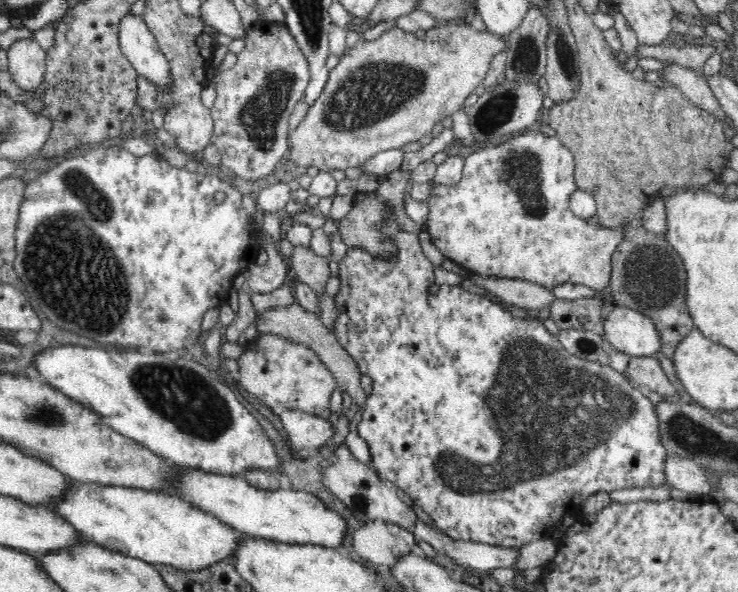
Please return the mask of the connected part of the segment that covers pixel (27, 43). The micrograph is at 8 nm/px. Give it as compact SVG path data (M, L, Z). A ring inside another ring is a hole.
M34 39L14 42L8 49L8 72L22 90L38 88L45 78L46 51Z

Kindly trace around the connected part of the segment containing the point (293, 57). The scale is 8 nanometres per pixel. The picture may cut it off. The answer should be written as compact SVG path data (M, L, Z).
M256 21L246 31L245 47L237 54L236 64L226 72L214 74L214 89L216 100L210 108L214 119L214 130L210 142L220 151L221 164L231 172L246 180L258 181L268 176L286 154L286 136L288 135L290 114L294 112L296 104L305 96L309 86L310 67L298 47L294 35L288 33L284 23Z

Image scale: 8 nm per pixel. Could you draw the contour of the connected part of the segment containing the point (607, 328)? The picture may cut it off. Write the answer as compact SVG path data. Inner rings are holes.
M613 305L599 330L612 348L632 357L654 357L662 346L654 321L628 307Z

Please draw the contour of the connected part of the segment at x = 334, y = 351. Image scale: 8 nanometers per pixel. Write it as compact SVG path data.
M298 302L290 306L275 307L266 312L254 312L254 322L260 333L279 334L282 338L293 339L310 347L330 369L337 382L337 389L347 392L359 407L365 406L367 398L360 385L360 369L357 362L347 353L347 350L338 342L333 332L314 313L306 311Z

